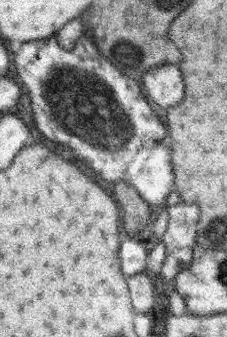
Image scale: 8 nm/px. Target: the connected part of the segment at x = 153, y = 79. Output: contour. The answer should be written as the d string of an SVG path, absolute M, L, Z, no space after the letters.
M176 65L152 67L141 77L141 80L146 87L148 99L162 109L178 105L178 101L182 101L184 97L182 73Z

